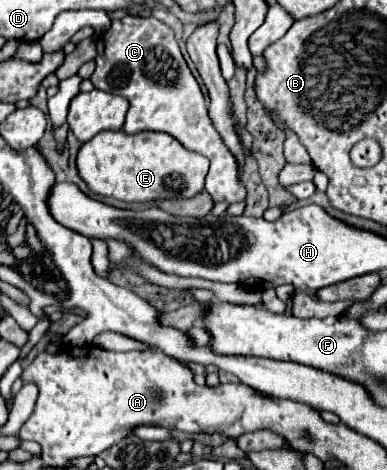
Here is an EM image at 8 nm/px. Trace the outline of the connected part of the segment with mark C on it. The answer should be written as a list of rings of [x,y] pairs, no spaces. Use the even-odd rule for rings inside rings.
[[[122,17],[114,19],[110,31],[102,35],[104,45],[98,49],[96,71],[90,81],[96,89],[106,93],[122,95],[128,99],[130,109],[126,113],[124,131],[162,131],[176,137],[186,149],[202,153],[210,161],[210,171],[206,175],[206,191],[218,201],[236,203],[246,197],[246,189],[240,183],[238,163],[228,147],[222,143],[218,131],[214,129],[208,109],[200,91],[198,81],[190,73],[174,31],[158,19],[140,19],[140,17]],[[172,69],[178,69],[178,77],[172,81]],[[172,81],[172,83],[156,83]]]

